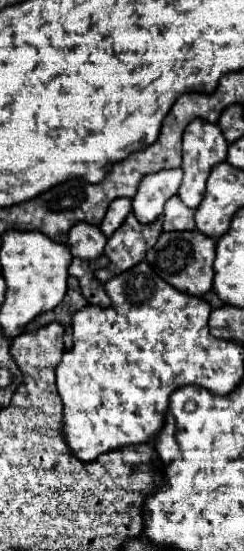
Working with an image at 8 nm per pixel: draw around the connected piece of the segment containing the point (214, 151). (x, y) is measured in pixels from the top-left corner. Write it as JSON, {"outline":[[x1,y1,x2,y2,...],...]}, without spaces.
{"outline":[[194,119,190,121,190,125,184,131,184,145,182,145,182,171,184,171,184,179,180,185,180,199,184,201,184,205,196,209,200,205,200,201,204,199,206,193,206,179,208,173,214,165,226,161,226,151,228,151,228,141,224,139,220,127,216,123,208,123,204,119]]}

